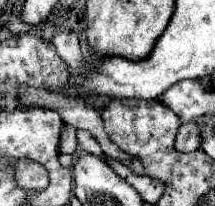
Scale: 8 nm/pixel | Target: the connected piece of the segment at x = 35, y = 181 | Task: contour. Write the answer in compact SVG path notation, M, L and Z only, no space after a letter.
M18 161L16 163L16 179L24 189L42 189L48 183L46 169L34 161Z

